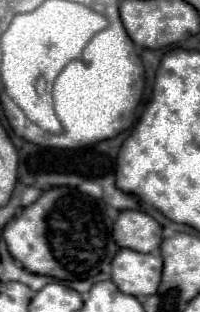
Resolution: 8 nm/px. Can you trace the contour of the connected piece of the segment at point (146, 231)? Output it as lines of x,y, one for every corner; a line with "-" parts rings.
123,210
113,226
113,240
121,248
157,252
161,246
161,224
145,212

